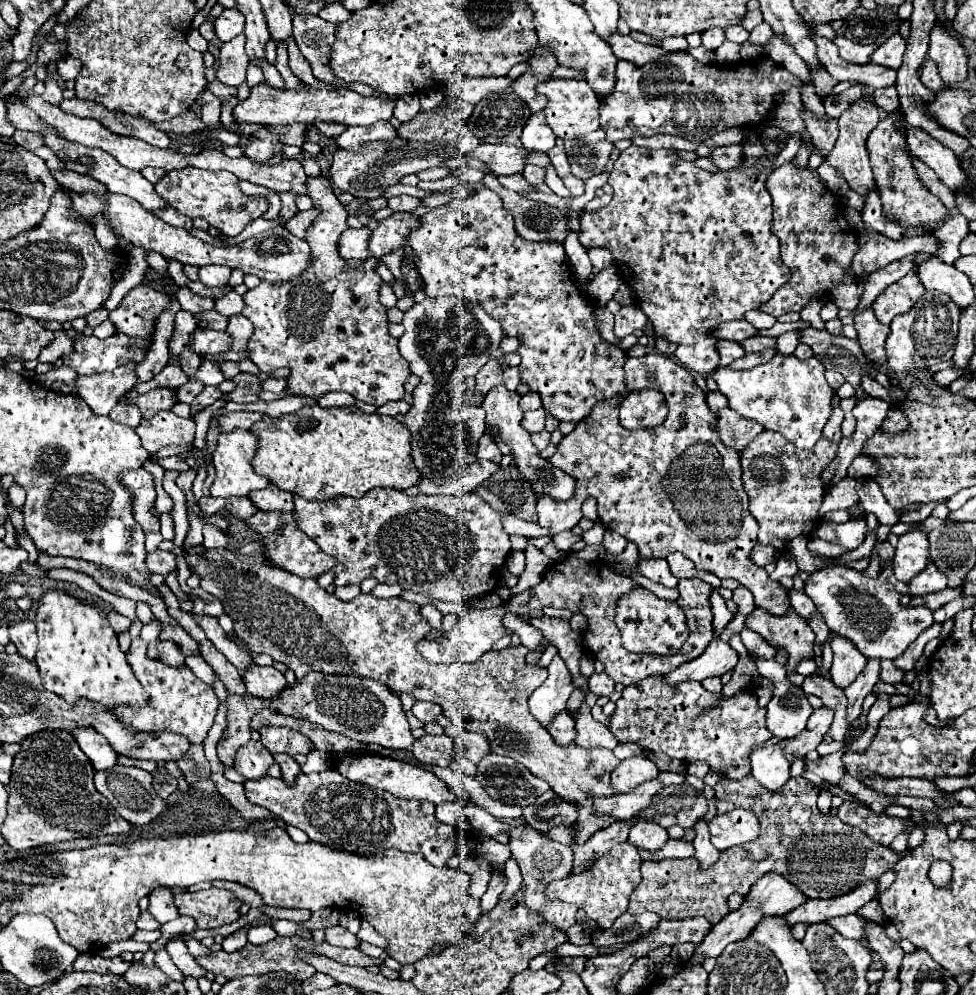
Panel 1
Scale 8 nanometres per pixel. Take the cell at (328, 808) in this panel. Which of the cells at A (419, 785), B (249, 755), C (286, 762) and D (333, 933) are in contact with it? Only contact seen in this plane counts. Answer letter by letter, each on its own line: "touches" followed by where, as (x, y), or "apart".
A: touches (380, 788)
B: touches (258, 778)
C: touches (287, 781)
D: apart

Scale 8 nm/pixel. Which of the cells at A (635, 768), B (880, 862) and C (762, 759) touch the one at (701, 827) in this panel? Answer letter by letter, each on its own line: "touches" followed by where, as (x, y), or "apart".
A: apart
B: touches (708, 866)
C: apart

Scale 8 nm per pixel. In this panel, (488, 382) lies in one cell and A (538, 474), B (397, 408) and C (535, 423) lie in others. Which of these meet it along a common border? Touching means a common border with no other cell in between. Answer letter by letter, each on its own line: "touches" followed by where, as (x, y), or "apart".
A: touches (493, 387)
B: apart
C: apart

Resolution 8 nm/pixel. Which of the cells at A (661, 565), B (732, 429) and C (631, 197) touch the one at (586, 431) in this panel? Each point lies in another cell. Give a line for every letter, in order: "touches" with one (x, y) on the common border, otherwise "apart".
A: touches (653, 557)
B: touches (720, 438)
C: touches (680, 363)

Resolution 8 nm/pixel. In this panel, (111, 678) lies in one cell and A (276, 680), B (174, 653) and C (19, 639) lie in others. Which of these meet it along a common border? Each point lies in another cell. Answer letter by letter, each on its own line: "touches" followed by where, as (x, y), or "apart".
A: apart
B: apart
C: touches (38, 640)

